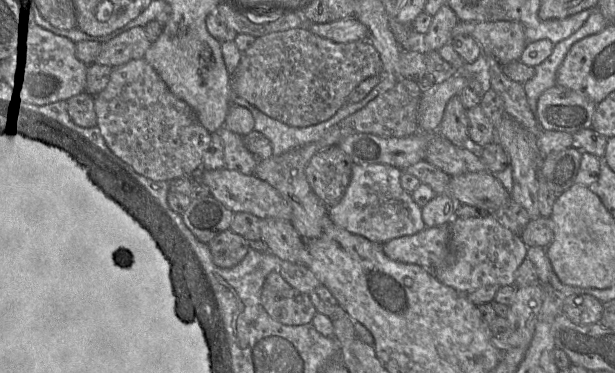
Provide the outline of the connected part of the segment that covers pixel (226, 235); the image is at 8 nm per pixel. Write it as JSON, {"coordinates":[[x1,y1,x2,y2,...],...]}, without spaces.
{"coordinates":[[231,229,221,232,208,244,214,263,221,268,232,268,240,263,251,248,251,243]]}

